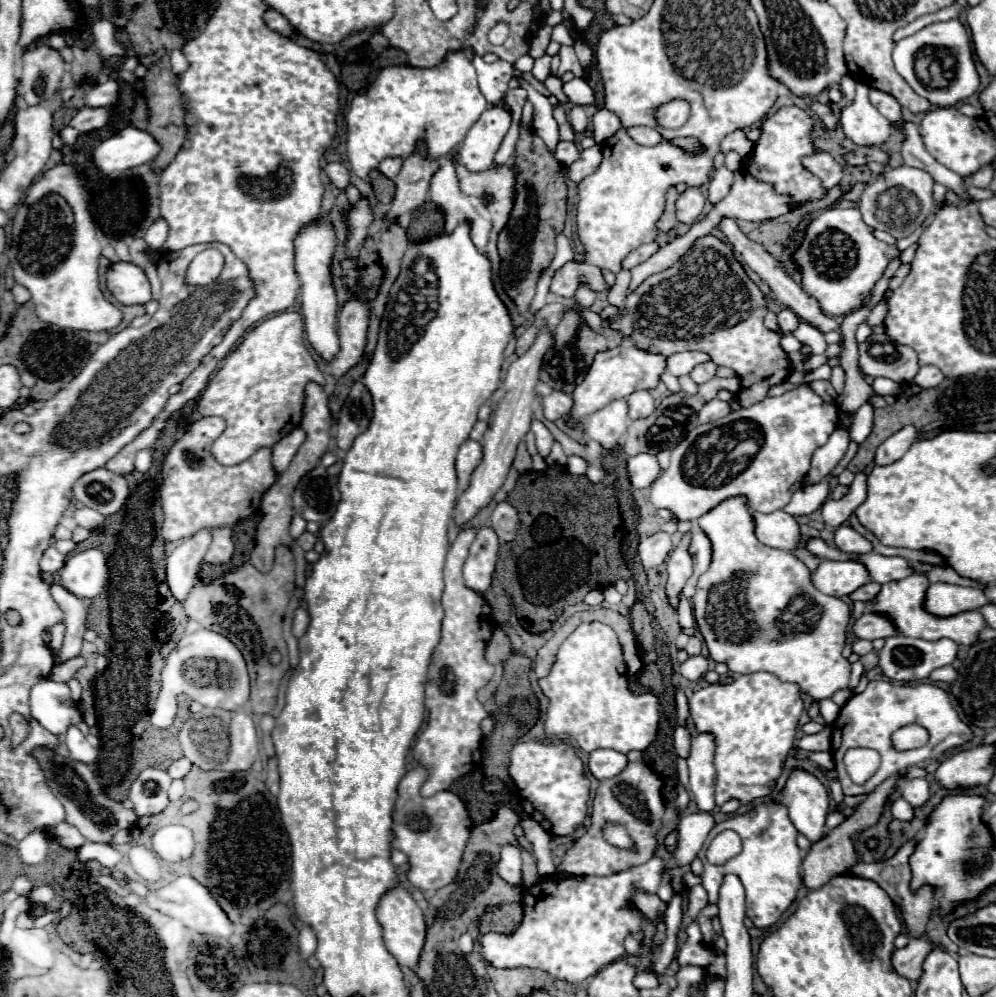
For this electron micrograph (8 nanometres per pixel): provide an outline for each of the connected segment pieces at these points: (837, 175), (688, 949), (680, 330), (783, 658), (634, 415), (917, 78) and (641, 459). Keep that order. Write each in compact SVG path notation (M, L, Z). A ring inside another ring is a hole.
M816 153L812 157L808 157L808 161L804 161L804 165L808 165L808 169L812 169L812 173L816 173L822 181L826 189L832 189L844 175L844 163L840 159L836 159L830 153Z
M694 921L686 928L687 939L682 945L682 949L676 953L676 961L680 967L684 965L698 965L706 967L712 975L716 973L726 973L724 969L724 953L720 951L710 951L702 945L702 933L700 925Z
M712 235L698 239L676 265L648 277L632 291L624 301L622 313L614 321L606 321L590 309L578 313L590 329L614 329L636 347L652 353L708 353L716 365L734 369L742 379L742 391L738 393L742 407L762 401L766 391L782 383L790 369L778 333L764 325L764 315L768 313L766 297L734 259L730 245Z
M734 495L706 515L698 519L698 525L712 537L712 563L698 579L698 591L694 595L694 613L700 633L710 649L714 661L726 661L734 673L770 671L782 681L798 683L800 691L814 701L832 697L840 689L848 689L850 661L842 655L846 643L846 629L850 623L850 605L838 597L824 595L812 581L812 571L788 551L772 549L758 541L754 515L746 495ZM790 605L790 621L782 621L786 607ZM798 633L810 633L810 639L796 639Z
M636 391L632 393L632 397L628 397L628 405L630 405L630 419L642 419L654 413L656 409L656 401L648 391Z
M958 19L930 23L910 37L896 43L892 51L894 67L902 79L934 107L952 107L962 99L974 95L980 87L976 65L972 59L972 45L966 27Z
M640 453L628 459L628 475L634 489L644 489L652 485L660 471L662 469L658 465L658 459L652 453Z

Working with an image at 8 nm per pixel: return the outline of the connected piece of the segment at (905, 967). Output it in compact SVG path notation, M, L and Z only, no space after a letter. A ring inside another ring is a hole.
M910 939L906 947L892 951L892 967L898 975L918 981L922 975L922 961L930 953L934 943L926 943L924 939Z

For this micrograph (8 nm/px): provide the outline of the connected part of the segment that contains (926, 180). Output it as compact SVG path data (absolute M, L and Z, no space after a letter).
M904 165L884 171L874 181L870 181L860 195L858 209L864 217L864 223L874 229L888 231L894 239L912 235L918 227L922 227L926 217L932 213L932 185L932 177L922 169Z

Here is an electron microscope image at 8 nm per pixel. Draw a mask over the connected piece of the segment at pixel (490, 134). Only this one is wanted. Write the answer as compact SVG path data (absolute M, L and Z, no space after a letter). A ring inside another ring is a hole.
M490 105L480 119L472 125L460 147L460 161L470 171L488 169L494 163L494 155L508 133L512 113L506 107Z

